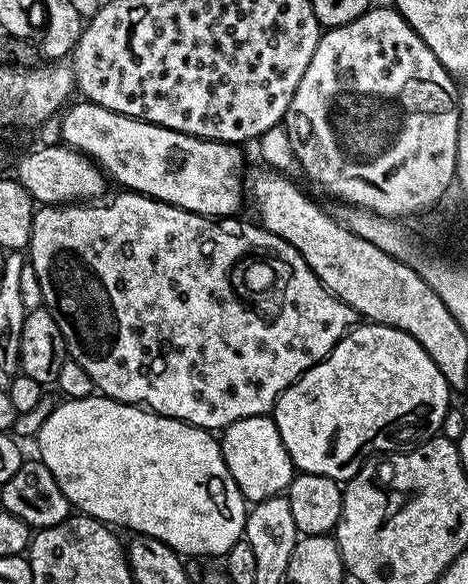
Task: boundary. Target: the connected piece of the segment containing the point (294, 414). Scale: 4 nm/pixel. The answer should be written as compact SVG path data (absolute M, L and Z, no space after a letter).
M364 321L342 336L338 345L334 345L334 349L322 362L305 371L296 382L291 383L281 393L279 399L276 400L274 418L278 425L278 433L282 433L282 445L286 445L286 453L290 453L290 461L297 472L314 473L337 481L347 481L359 473L360 468L364 466L369 457L376 457L381 453L396 453L401 449L411 449L416 444L424 442L425 439L433 438L439 432L442 421L448 412L450 406L448 395L450 396L450 388L446 377L442 377L438 365L434 365L434 361L430 361L426 349L422 349L422 345L418 345L418 341L414 341L414 337L393 327L388 327L384 323Z

